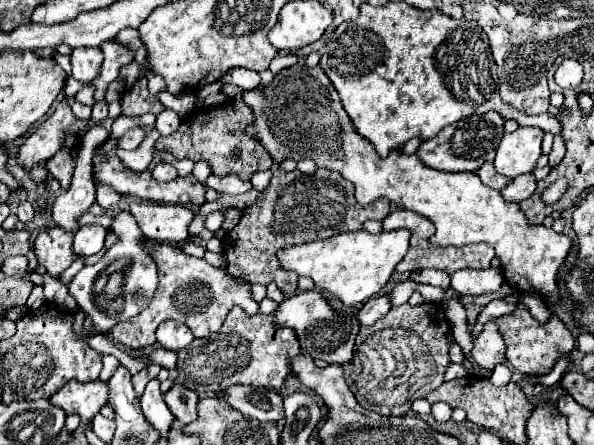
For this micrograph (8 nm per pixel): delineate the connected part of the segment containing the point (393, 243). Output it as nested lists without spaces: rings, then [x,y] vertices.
[[[364,230],[348,232],[326,240],[282,248],[278,250],[278,262],[284,270],[312,278],[316,288],[330,292],[344,306],[356,306],[366,302],[386,286],[390,274],[394,272],[394,266],[404,258],[408,250],[408,240],[410,230],[380,234],[368,234]]]

